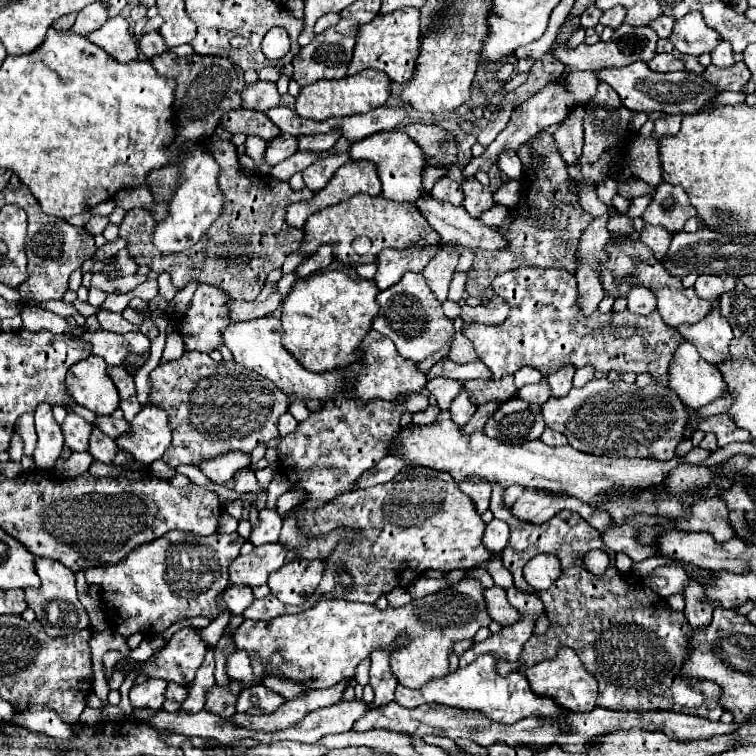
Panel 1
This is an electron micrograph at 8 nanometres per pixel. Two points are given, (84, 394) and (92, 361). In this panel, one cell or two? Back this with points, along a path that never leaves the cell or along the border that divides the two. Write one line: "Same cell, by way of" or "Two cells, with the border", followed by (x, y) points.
Same cell, by way of (87, 392)

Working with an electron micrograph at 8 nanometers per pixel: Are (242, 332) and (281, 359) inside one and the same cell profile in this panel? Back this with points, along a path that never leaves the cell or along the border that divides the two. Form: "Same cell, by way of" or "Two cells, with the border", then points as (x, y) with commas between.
Same cell, by way of (261, 346)

